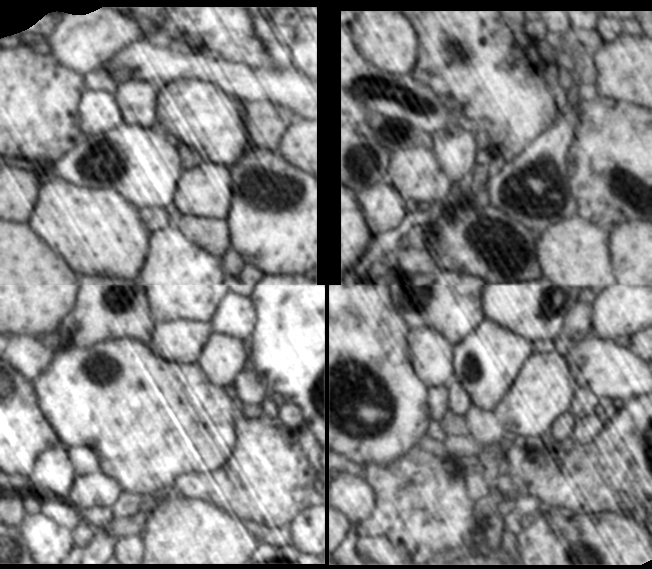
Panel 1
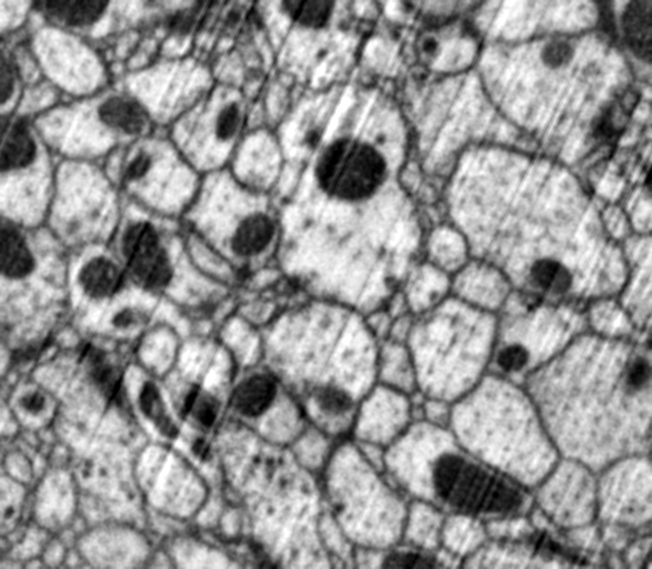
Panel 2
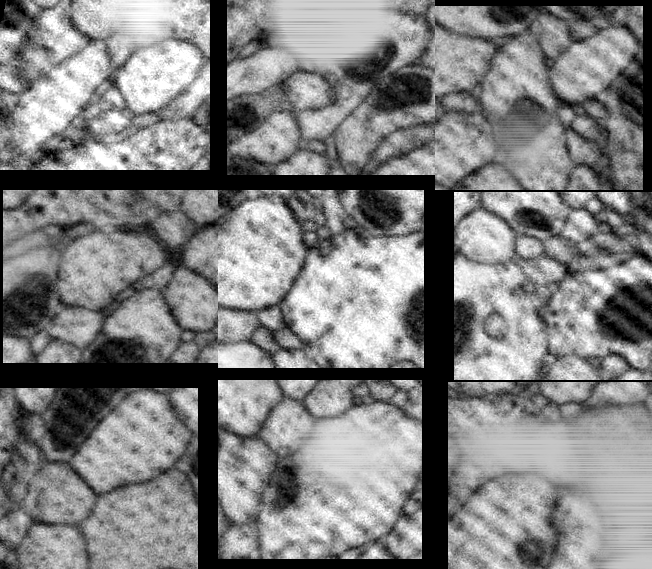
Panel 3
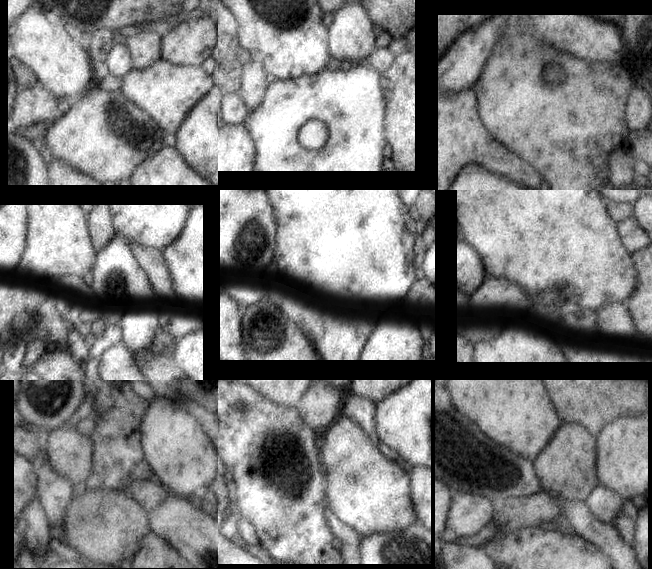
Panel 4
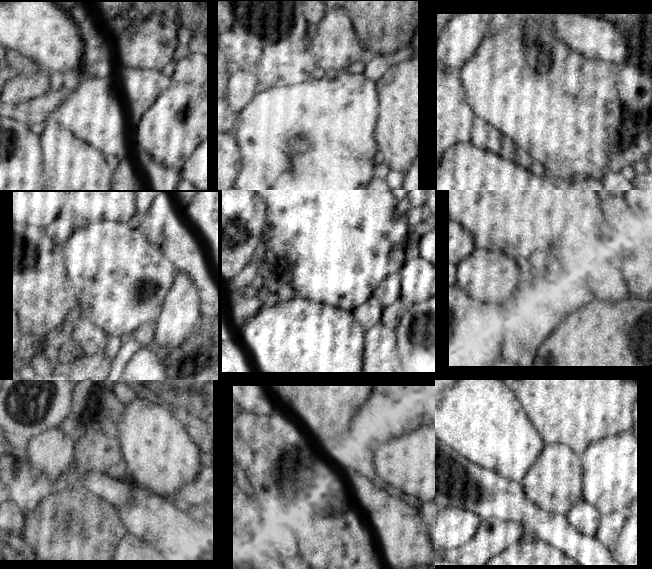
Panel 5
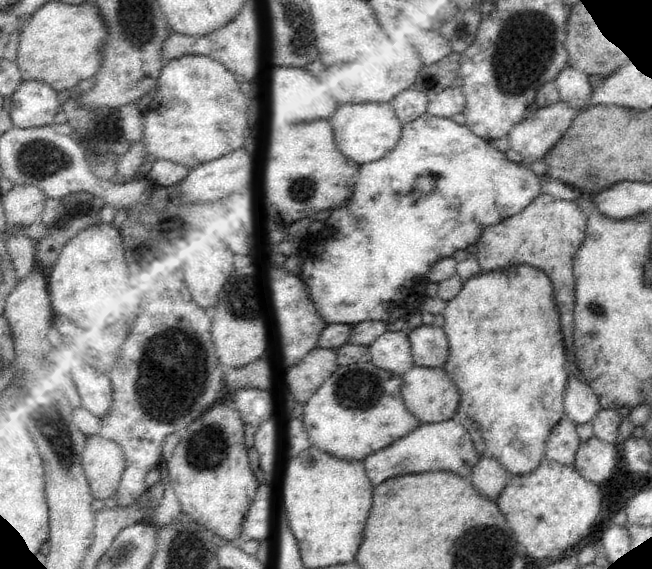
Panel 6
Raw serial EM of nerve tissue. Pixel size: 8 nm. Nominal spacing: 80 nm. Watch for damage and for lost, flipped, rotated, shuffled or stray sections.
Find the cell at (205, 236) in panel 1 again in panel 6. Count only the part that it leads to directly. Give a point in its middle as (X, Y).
(304, 378)

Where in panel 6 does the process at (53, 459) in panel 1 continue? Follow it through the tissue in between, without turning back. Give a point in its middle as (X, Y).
(596, 459)

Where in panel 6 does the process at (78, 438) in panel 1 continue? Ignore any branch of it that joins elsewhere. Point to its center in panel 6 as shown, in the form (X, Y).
(507, 361)

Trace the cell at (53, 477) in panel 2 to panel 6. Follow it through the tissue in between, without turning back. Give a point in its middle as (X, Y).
(23, 203)

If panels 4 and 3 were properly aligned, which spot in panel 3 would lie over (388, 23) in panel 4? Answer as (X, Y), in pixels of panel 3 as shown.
(577, 415)

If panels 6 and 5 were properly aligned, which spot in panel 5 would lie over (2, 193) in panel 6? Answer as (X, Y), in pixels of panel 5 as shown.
(29, 451)

